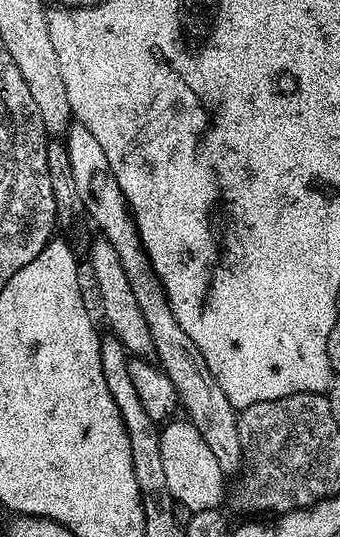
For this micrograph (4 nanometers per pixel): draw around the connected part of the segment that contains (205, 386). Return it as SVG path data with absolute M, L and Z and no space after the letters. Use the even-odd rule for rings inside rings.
M71 121L66 127L64 145L81 209L98 225L97 233L110 241L112 248L116 250L116 256L120 258L128 284L132 286L132 296L136 298L136 304L144 314L148 332L152 332L157 365L166 373L168 380L172 380L172 388L176 388L178 393L179 407L183 411L186 409L185 417L194 425L196 432L200 432L204 444L208 444L208 452L216 456L216 464L220 464L223 475L237 475L244 466L244 444L238 435L236 407L218 387L217 380L206 367L196 346L176 324L174 314L166 303L166 293L149 264L146 249L138 239L138 231L134 229L130 206L120 192L120 186L116 184L112 168L108 168L108 156L104 156L96 136L92 136L92 132L88 132L84 124L76 121Z

